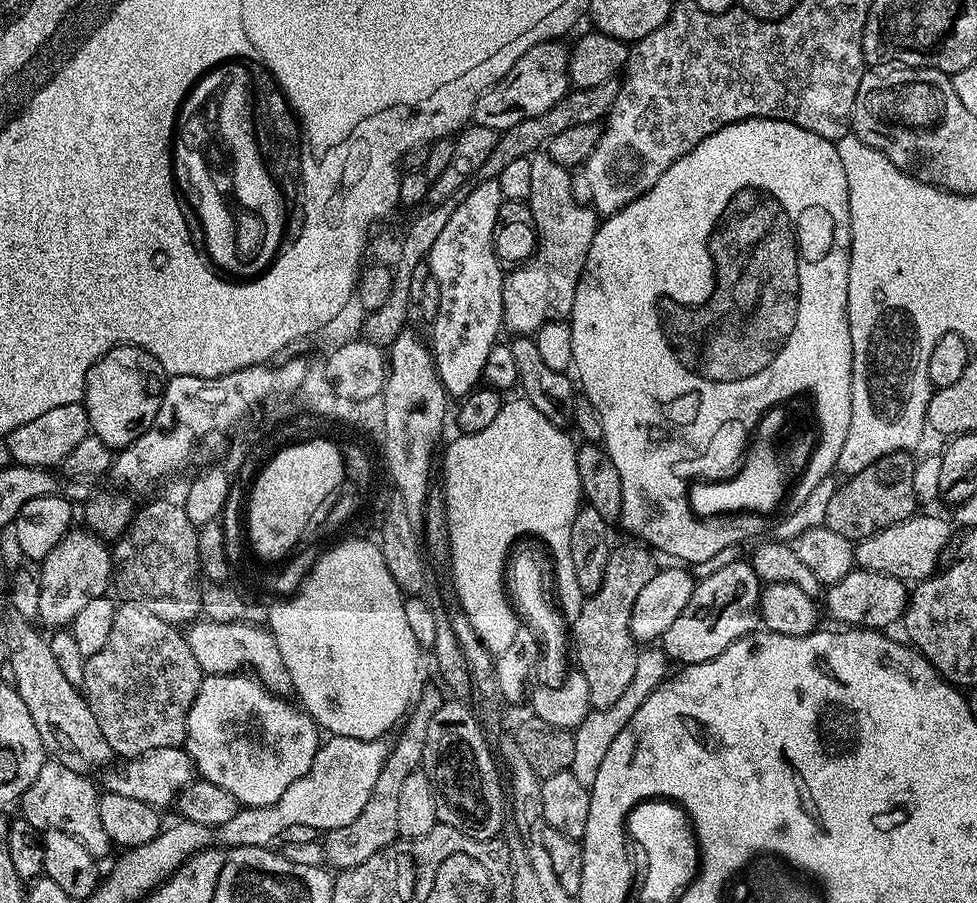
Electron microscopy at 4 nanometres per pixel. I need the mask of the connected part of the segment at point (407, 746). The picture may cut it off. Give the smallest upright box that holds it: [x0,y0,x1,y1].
[323,688,442,870]

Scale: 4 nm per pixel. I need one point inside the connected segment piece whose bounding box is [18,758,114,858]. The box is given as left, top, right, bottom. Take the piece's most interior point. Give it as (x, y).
(60, 798)

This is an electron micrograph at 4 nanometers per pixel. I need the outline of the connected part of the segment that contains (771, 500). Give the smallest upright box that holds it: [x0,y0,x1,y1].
[688,408,786,517]

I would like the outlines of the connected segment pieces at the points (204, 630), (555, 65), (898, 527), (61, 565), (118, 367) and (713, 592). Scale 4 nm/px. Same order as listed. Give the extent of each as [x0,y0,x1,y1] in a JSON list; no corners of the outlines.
[[186,618,293,697],[472,40,570,134],[855,514,954,582],[38,526,114,630],[82,344,165,450],[662,558,762,665]]

